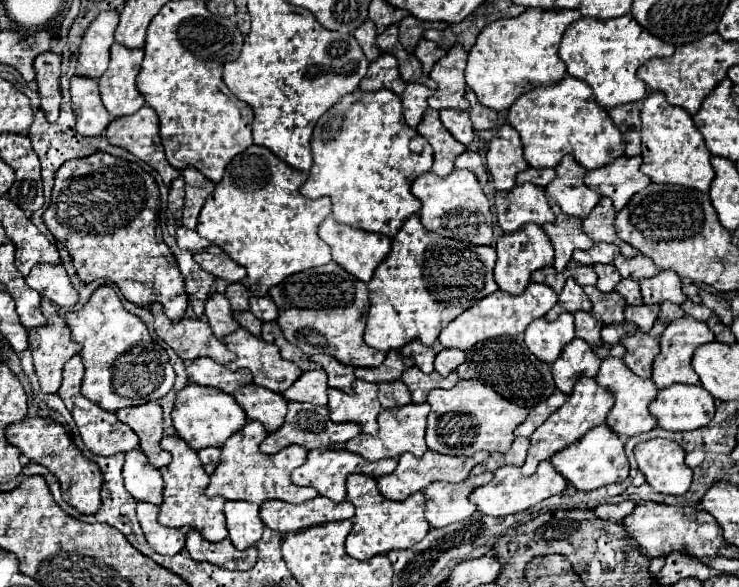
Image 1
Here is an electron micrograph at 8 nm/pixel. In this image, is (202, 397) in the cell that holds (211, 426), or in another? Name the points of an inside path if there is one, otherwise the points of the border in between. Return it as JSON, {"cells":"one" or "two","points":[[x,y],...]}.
{"cells":"one","points":[[208,412]]}

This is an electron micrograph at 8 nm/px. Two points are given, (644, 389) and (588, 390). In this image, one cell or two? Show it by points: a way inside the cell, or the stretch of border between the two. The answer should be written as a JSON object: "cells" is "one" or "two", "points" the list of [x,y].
{"cells":"two","points":[[595,377],[597,384],[609,390],[615,397],[615,405],[611,408],[606,423]]}

